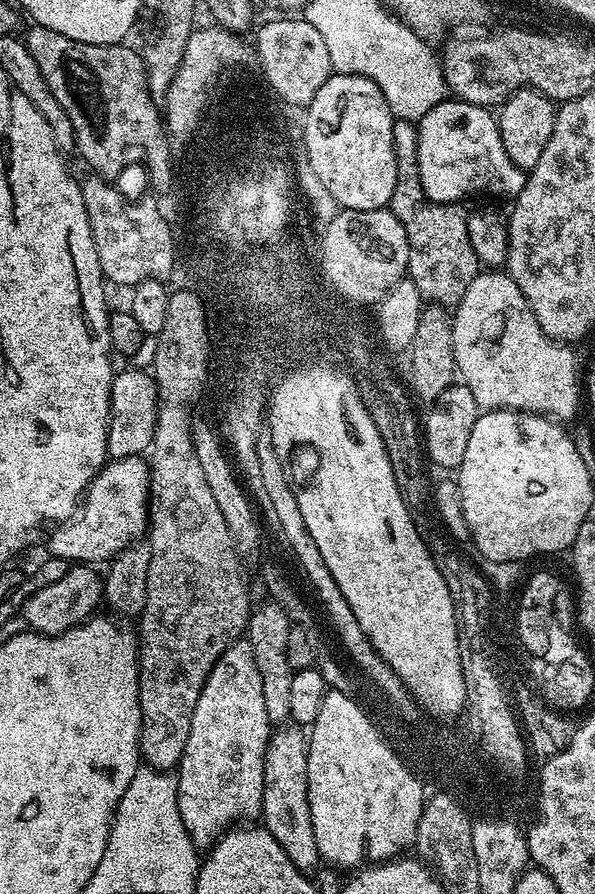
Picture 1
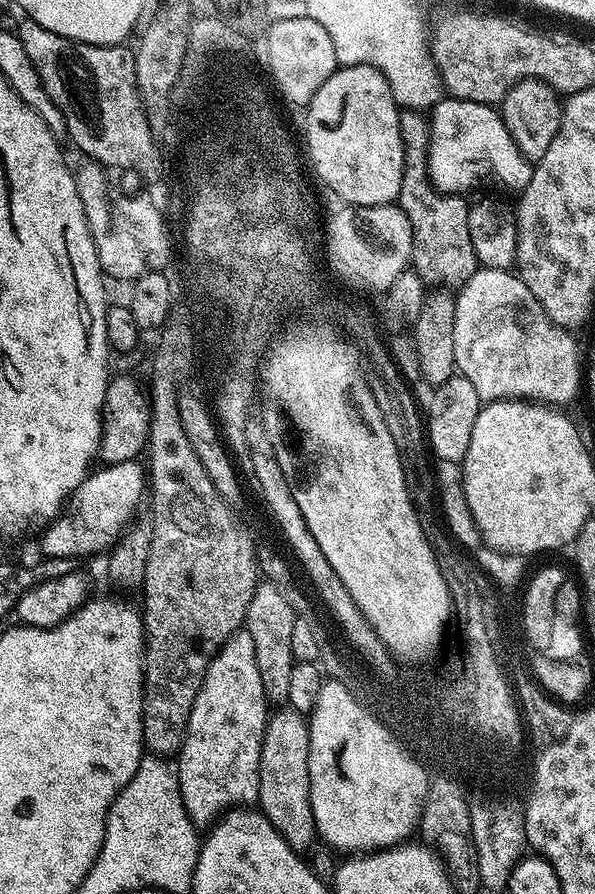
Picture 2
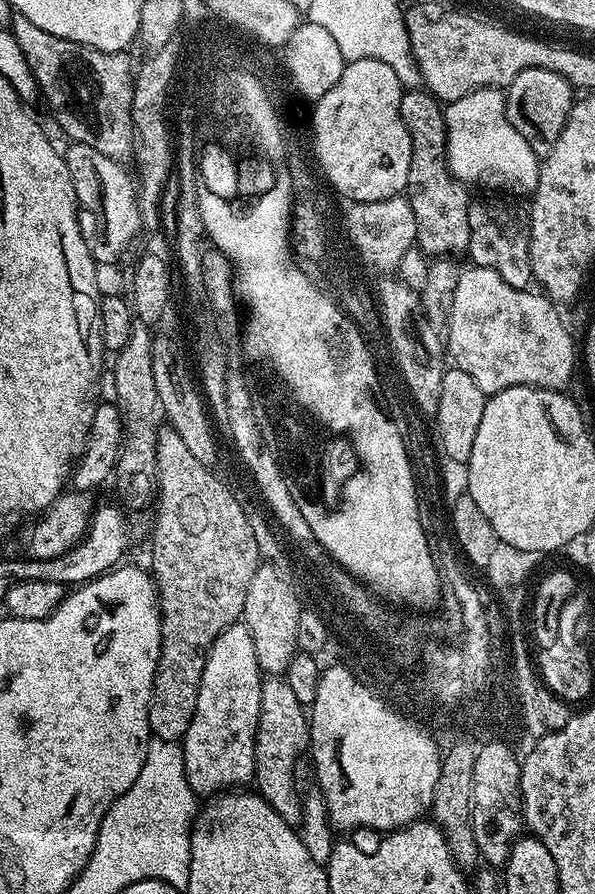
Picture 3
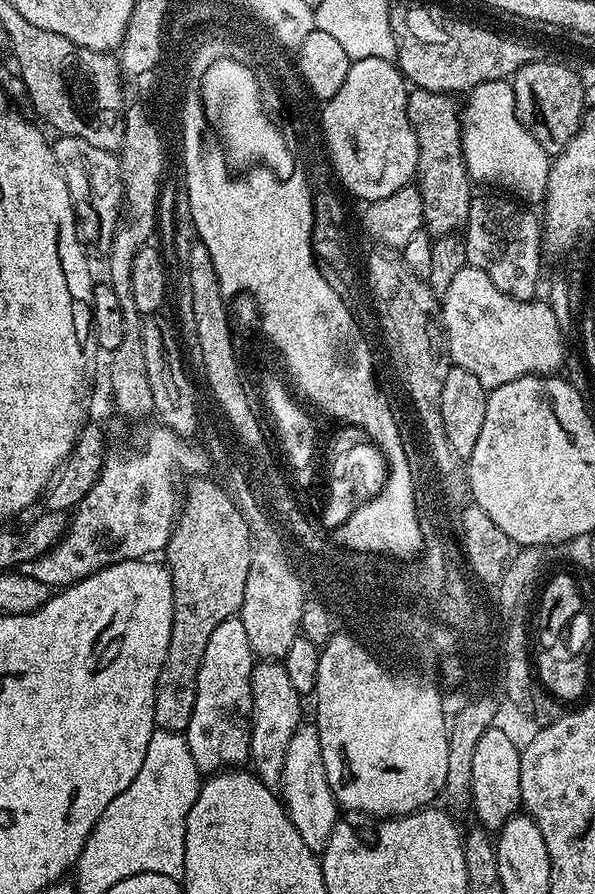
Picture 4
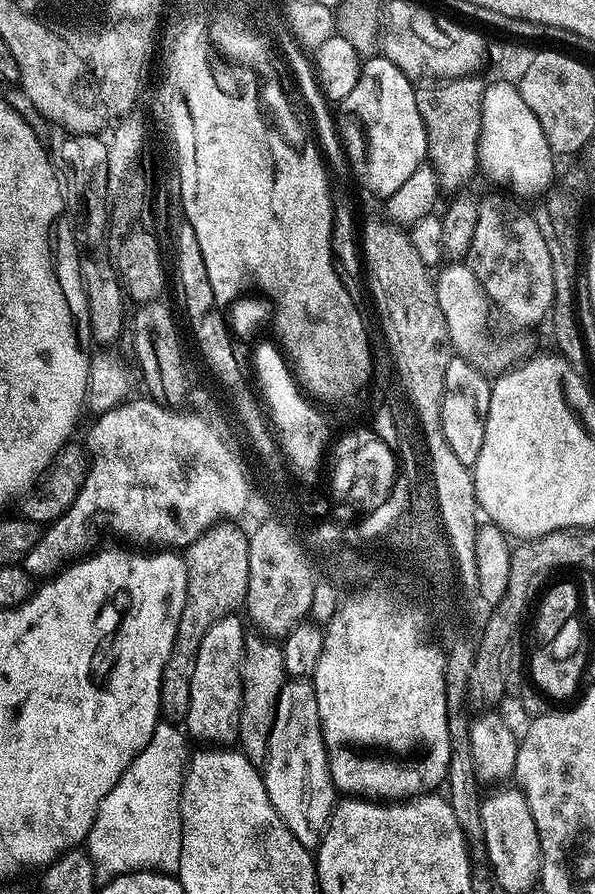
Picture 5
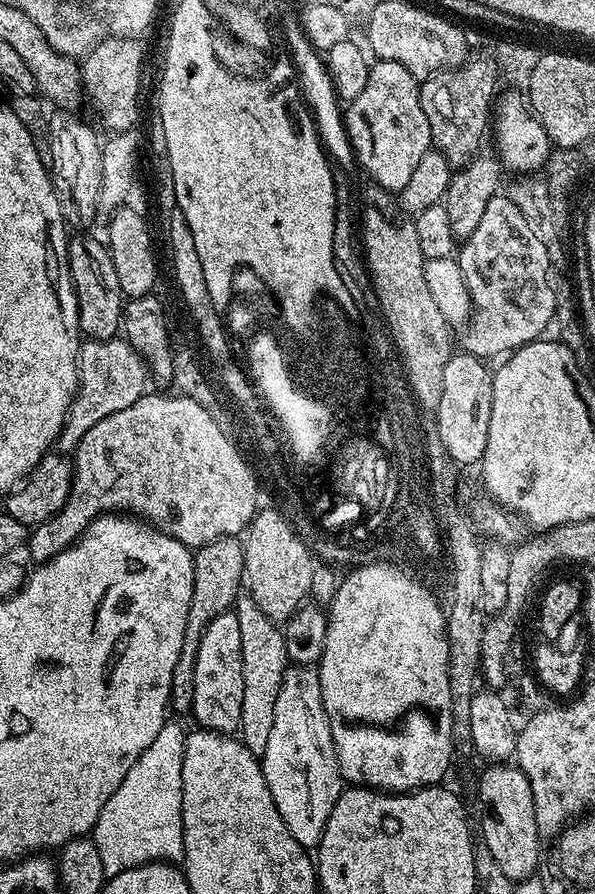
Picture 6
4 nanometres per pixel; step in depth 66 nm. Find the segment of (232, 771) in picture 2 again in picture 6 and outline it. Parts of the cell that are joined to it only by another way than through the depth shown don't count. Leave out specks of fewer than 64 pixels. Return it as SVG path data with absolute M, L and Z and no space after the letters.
M235 611L218 614L206 626L200 636L196 661L192 671L192 706L190 716L197 720L201 729L209 732L236 734L242 718L242 633L238 630Z

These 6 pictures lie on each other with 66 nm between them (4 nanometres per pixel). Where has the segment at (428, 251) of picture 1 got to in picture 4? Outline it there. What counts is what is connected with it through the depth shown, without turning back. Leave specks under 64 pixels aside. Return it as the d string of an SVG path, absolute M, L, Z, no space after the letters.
M413 87L406 102L410 126L418 138L418 166L414 184L420 189L424 228L433 238L455 233L467 225L474 195L474 184L462 150L462 108L456 100L455 95L446 92Z

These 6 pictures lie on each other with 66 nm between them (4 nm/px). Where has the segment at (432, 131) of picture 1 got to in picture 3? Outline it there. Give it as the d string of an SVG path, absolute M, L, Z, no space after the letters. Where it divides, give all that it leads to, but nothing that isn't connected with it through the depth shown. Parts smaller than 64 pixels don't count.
M477 88L444 108L448 169L465 186L481 184L512 196L531 197L538 186L541 157L530 150L504 109L505 93L498 88Z

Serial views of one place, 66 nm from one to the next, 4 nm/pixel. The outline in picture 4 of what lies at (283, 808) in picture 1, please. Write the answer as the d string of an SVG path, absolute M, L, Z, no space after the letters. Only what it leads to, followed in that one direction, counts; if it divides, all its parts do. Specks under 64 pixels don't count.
M261 659L252 669L252 733L250 734L251 771L268 788L279 789L282 766L286 762L286 746L302 723L301 693L294 690L283 663L279 659Z

